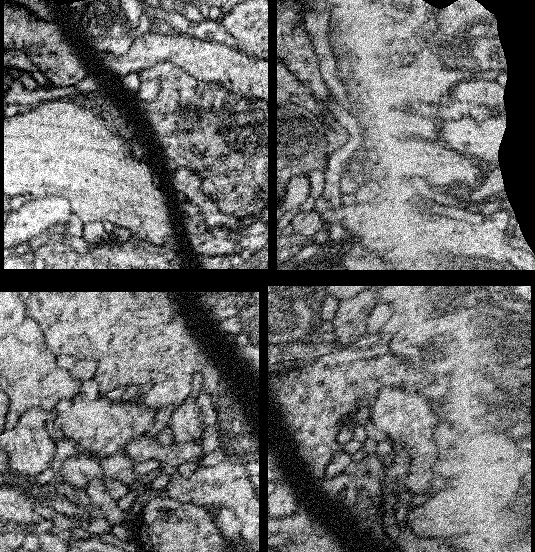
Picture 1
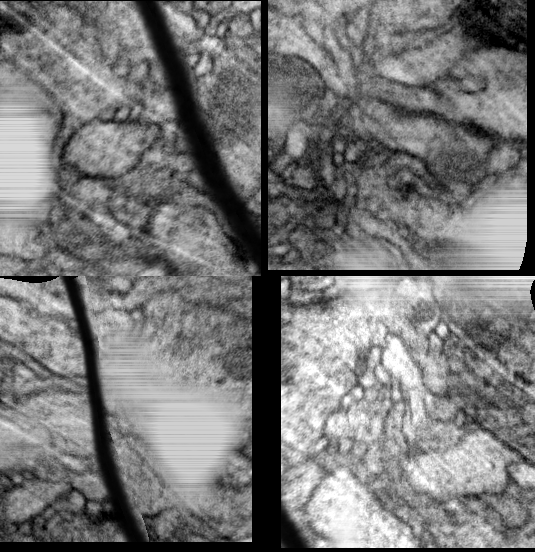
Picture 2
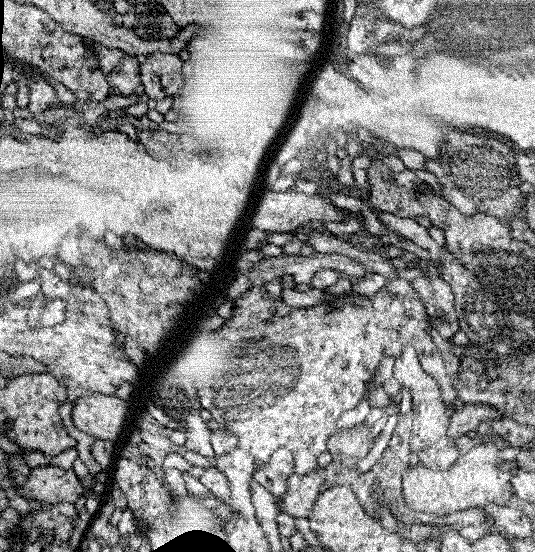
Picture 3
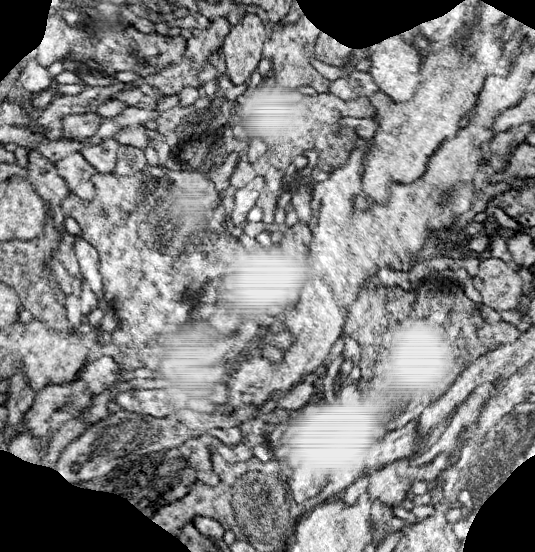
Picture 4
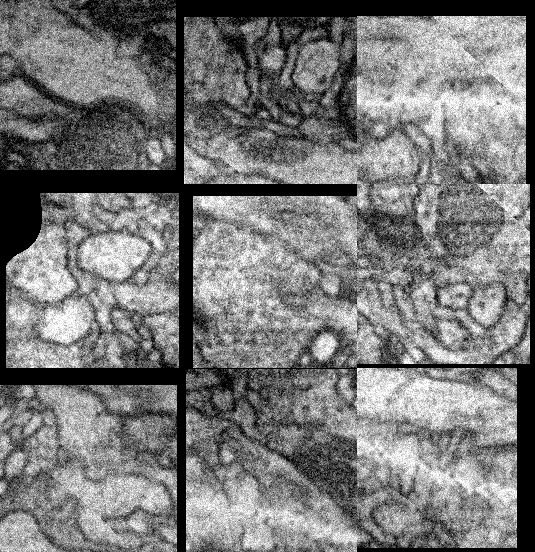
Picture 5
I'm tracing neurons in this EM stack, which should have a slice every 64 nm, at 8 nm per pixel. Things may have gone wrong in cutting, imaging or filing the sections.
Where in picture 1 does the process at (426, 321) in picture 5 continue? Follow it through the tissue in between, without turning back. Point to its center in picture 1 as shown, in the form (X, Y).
(158, 327)

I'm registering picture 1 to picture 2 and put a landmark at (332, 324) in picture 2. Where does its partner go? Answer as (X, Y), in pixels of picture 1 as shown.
(306, 396)

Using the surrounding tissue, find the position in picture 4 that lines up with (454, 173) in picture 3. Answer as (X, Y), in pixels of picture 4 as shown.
(268, 487)

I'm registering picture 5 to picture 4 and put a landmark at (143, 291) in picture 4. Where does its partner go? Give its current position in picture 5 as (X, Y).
(498, 541)

